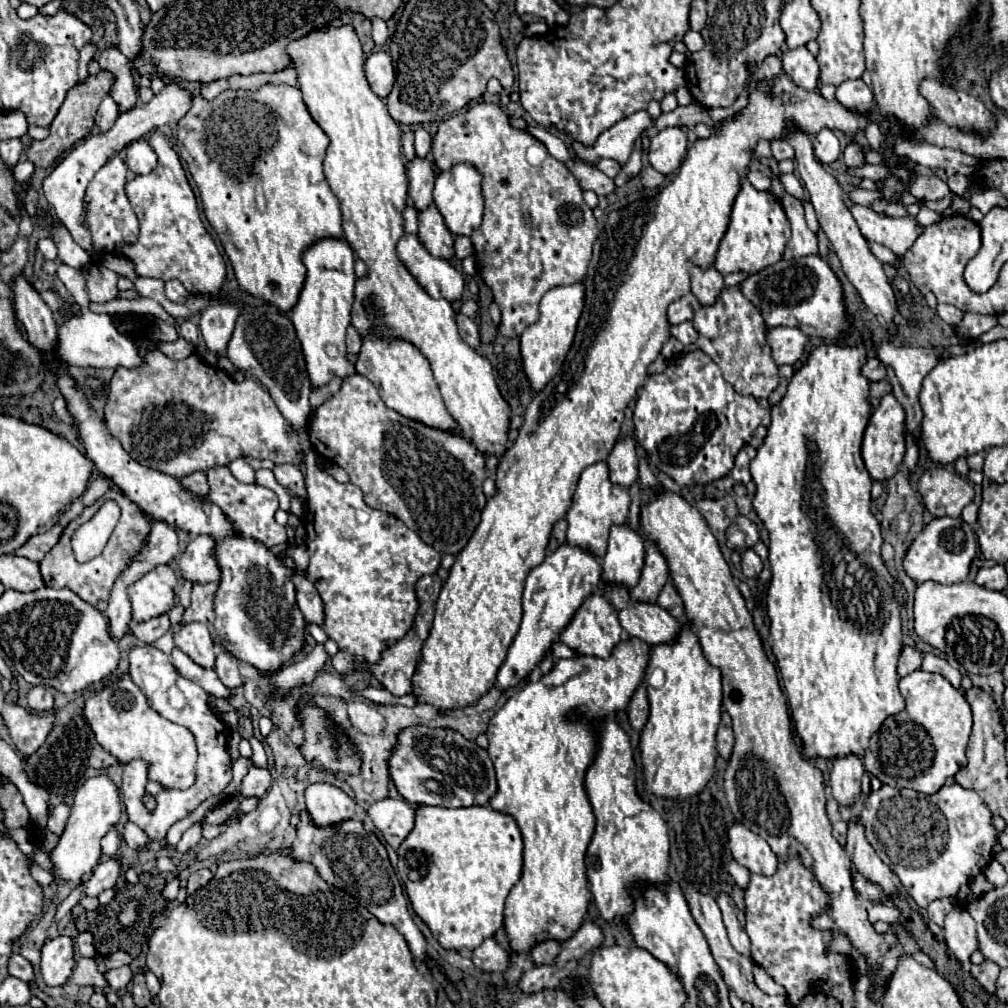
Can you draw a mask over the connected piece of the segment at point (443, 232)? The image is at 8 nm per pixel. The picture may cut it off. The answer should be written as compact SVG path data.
M431 203L427 209L419 211L419 239L423 247L439 257L439 259L449 259L453 257L453 235L445 227L441 213L437 211L435 203Z

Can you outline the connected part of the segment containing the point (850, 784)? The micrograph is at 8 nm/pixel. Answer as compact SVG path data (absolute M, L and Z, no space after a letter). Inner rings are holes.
M853 753L845 757L835 757L831 765L831 795L841 805L853 805L861 793L861 775L863 775L861 759Z

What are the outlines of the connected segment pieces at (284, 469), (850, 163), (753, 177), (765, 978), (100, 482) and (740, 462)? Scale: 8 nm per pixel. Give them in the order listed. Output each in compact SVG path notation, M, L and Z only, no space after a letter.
M275 465L273 473L275 473L277 481L279 481L287 491L297 493L297 491L303 489L303 483L305 483L305 481L303 481L303 475L301 475L301 471L299 471L297 465Z
M853 141L845 147L843 151L843 157L845 157L845 165L847 167L863 167L865 165L865 155L863 155L863 149Z
M749 171L747 173L747 179L749 183L755 187L755 189L769 189L771 187L771 177L759 173L759 171Z
M755 965L753 968L753 976L756 985L764 993L772 996L786 995L784 987L776 983L762 967Z
M99 477L99 479L91 481L91 485L87 487L87 491L85 491L85 493L83 493L83 497L81 497L83 507L93 505L99 497L103 497L103 495L105 495L105 491L107 491L107 489L109 489L109 481L107 481L105 477Z
M745 445L745 447L739 451L739 455L737 455L737 459L735 459L735 467L733 467L733 471L731 471L731 477L733 477L735 481L739 481L739 483L749 483L749 481L751 481L749 463L751 463L753 455L757 455L757 451L755 451L751 445Z

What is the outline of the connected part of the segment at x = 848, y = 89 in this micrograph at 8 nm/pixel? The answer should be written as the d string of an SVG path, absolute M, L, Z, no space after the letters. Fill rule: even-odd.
M847 79L837 87L837 101L853 111L867 111L873 103L873 91L863 83L863 79Z

